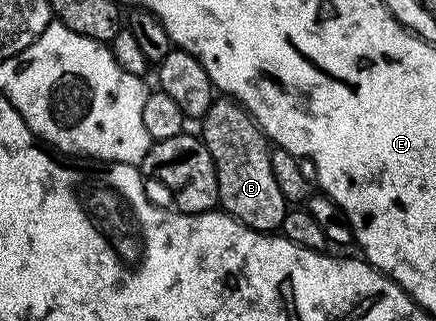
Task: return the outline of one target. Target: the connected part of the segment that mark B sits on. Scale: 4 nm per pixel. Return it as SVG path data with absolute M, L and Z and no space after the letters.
M219 96L201 120L201 137L217 172L219 206L232 218L254 230L275 232L280 229L289 209L287 197L277 188L273 176L272 147L263 129L243 105L233 98Z

